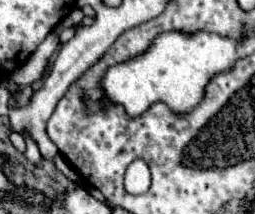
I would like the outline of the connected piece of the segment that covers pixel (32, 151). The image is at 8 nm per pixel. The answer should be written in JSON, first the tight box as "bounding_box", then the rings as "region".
{"bounding_box":[23,130,41,162],"region":[[[23,130],[23,138],[25,138],[25,144],[27,144],[27,150],[25,150],[27,160],[31,160],[31,162],[39,162],[39,160],[41,160],[41,154],[39,154],[39,148],[37,148],[35,140],[31,138],[29,130]]]}

